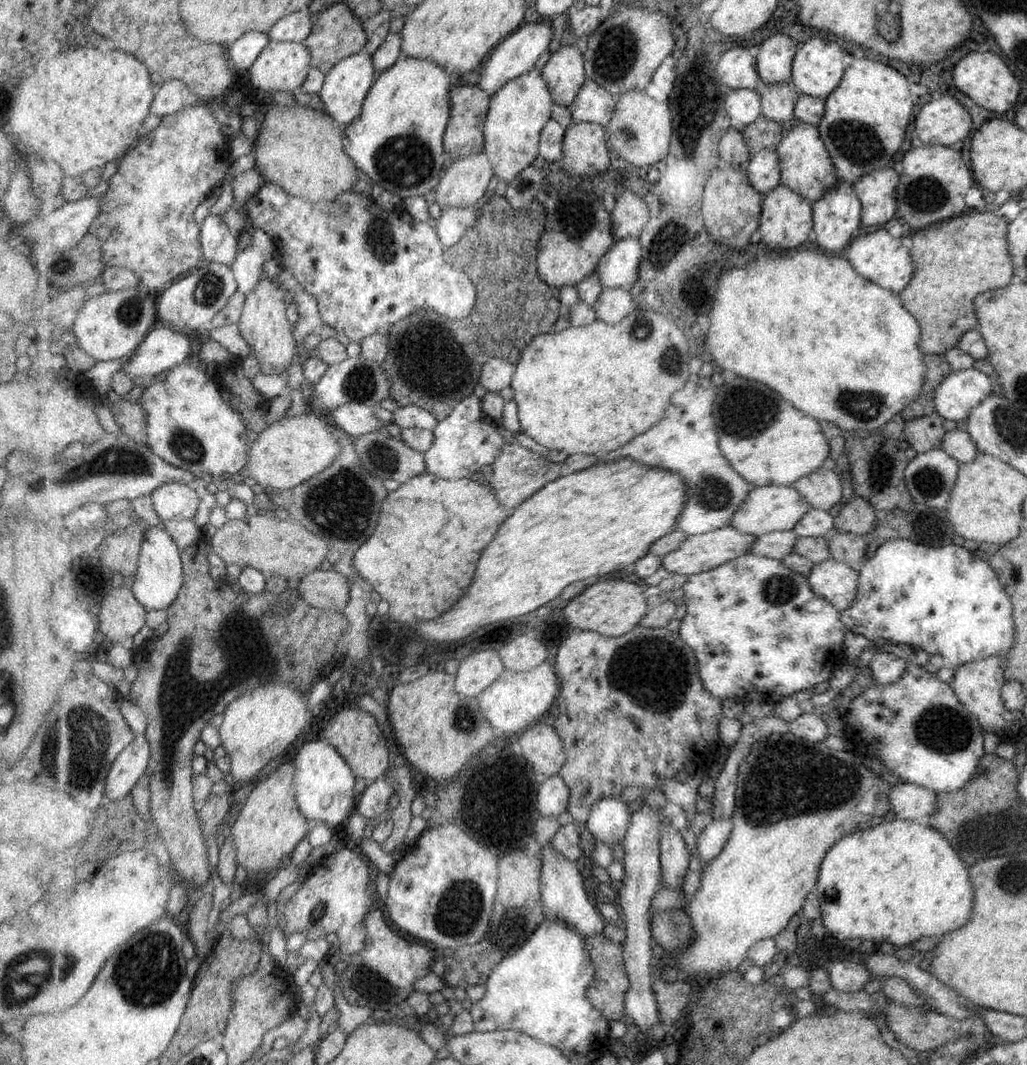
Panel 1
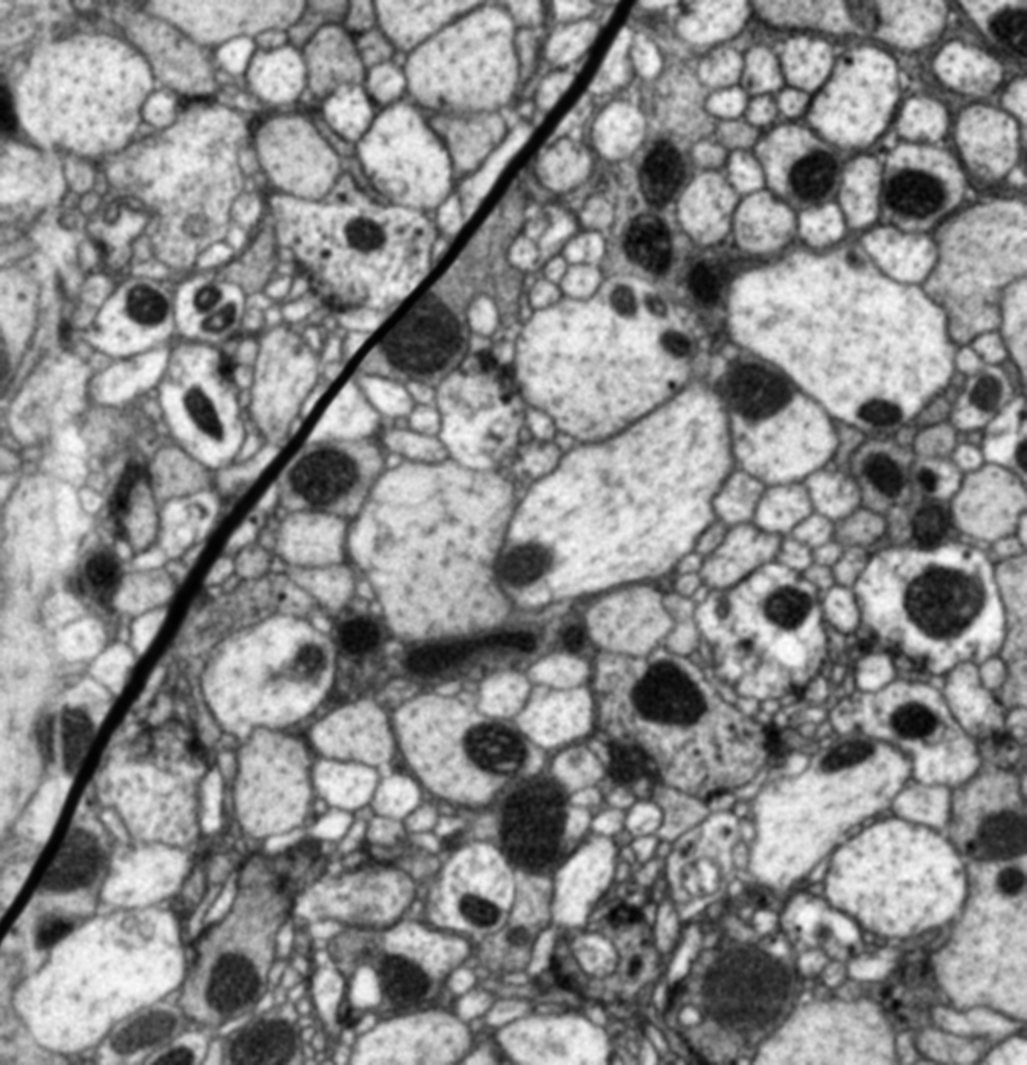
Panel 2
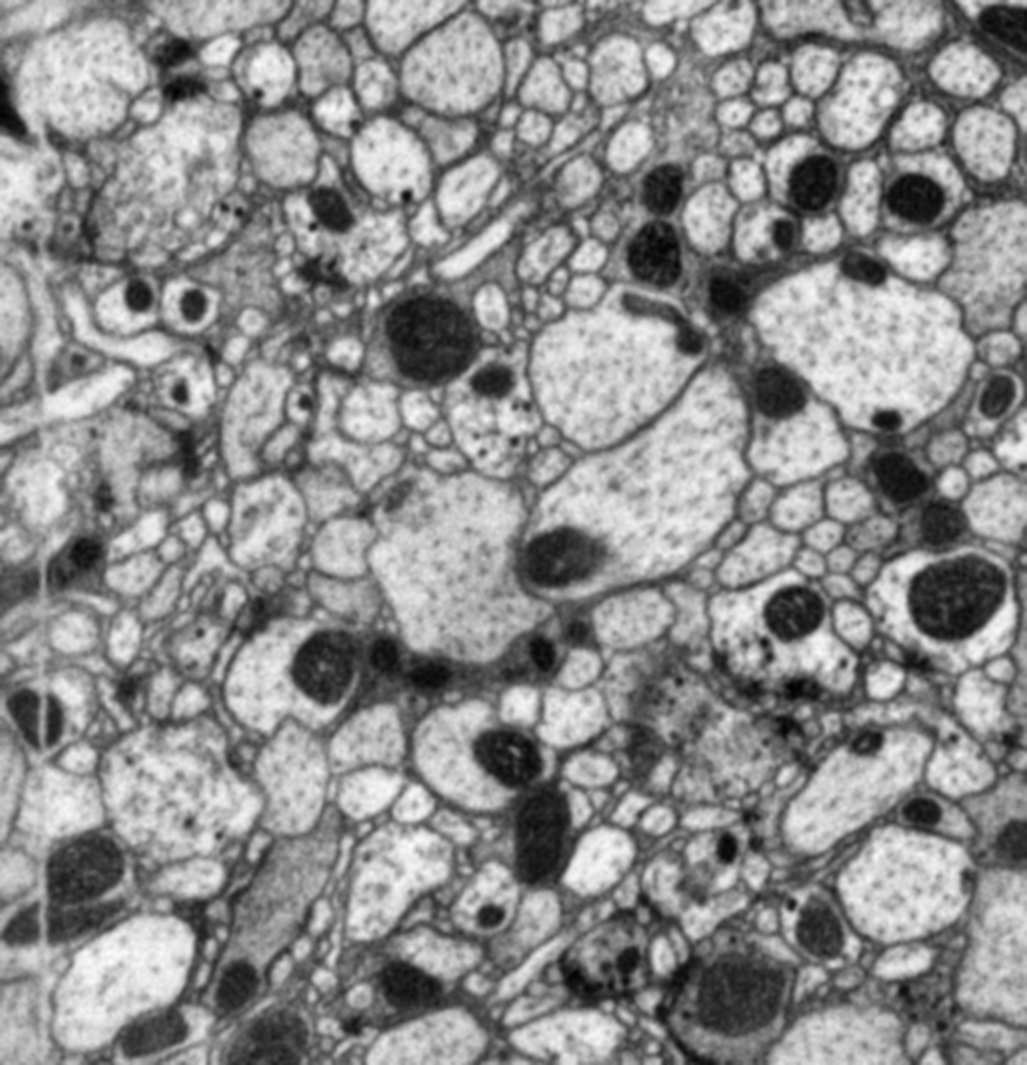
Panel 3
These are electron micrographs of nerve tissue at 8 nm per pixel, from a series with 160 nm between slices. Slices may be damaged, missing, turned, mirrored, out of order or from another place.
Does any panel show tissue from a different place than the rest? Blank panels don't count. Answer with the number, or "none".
none

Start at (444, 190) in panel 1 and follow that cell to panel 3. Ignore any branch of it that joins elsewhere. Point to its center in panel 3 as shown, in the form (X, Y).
(426, 229)

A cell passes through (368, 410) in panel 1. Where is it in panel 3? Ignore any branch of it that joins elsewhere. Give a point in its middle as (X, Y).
(419, 410)

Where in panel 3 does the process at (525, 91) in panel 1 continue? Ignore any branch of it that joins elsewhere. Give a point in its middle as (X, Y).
(463, 192)

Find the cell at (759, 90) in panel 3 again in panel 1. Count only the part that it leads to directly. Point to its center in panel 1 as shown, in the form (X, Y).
(775, 61)

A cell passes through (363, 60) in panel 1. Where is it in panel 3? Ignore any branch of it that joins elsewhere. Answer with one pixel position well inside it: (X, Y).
(338, 112)

